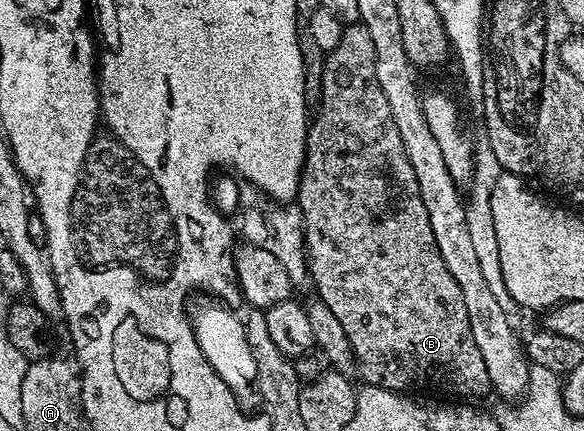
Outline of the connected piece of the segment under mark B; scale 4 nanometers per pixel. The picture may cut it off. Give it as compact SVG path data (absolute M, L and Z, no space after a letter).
M358 21L347 24L341 30L338 45L334 45L334 49L324 56L322 87L308 125L304 167L300 170L300 187L296 191L295 202L304 218L304 250L308 252L311 286L316 286L315 294L324 302L326 309L330 309L330 313L338 317L338 325L342 325L342 333L346 333L346 341L350 341L358 375L360 371L365 384L401 393L411 392L411 387L433 387L436 391L460 395L452 397L484 395L492 391L490 373L486 373L486 361L482 361L482 353L478 353L478 345L474 345L474 333L470 333L470 317L466 317L466 301L462 301L462 289L458 289L458 281L450 277L450 269L446 269L446 261L442 261L438 253L434 229L430 229L430 217L426 213L426 205L422 205L418 177L414 177L414 165L410 165L410 157L406 157L402 136L398 134L398 125L394 125L394 113L390 113L386 93L382 93L382 85L378 85L378 73L374 73L374 43L370 41L370 33L366 33L366 25Z

